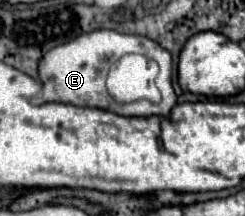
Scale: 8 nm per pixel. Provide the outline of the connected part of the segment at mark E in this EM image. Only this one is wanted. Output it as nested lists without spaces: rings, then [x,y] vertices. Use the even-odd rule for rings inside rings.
[[[108,29],[82,33],[76,39],[46,51],[44,57],[38,61],[38,79],[42,81],[42,91],[34,97],[34,103],[54,103],[54,101],[58,101],[58,103],[72,103],[72,105],[78,105],[78,107],[100,107],[100,91],[106,91],[106,85],[104,85],[106,73],[108,73],[110,65],[126,53],[142,53],[144,57],[154,59],[160,65],[156,87],[162,93],[162,101],[158,105],[152,105],[148,101],[130,103],[128,105],[130,117],[150,117],[150,115],[168,117],[172,107],[176,105],[176,95],[174,95],[174,89],[172,89],[172,81],[170,81],[170,73],[172,73],[170,53],[148,37],[126,35],[126,33],[108,31]]]

